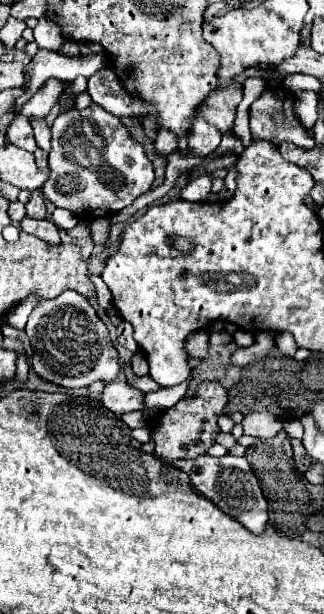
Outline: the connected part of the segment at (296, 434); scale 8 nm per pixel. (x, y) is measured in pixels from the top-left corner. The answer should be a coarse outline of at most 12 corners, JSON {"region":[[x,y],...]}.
{"region":[[298,419],[284,421],[289,436],[301,441],[304,433]]}

